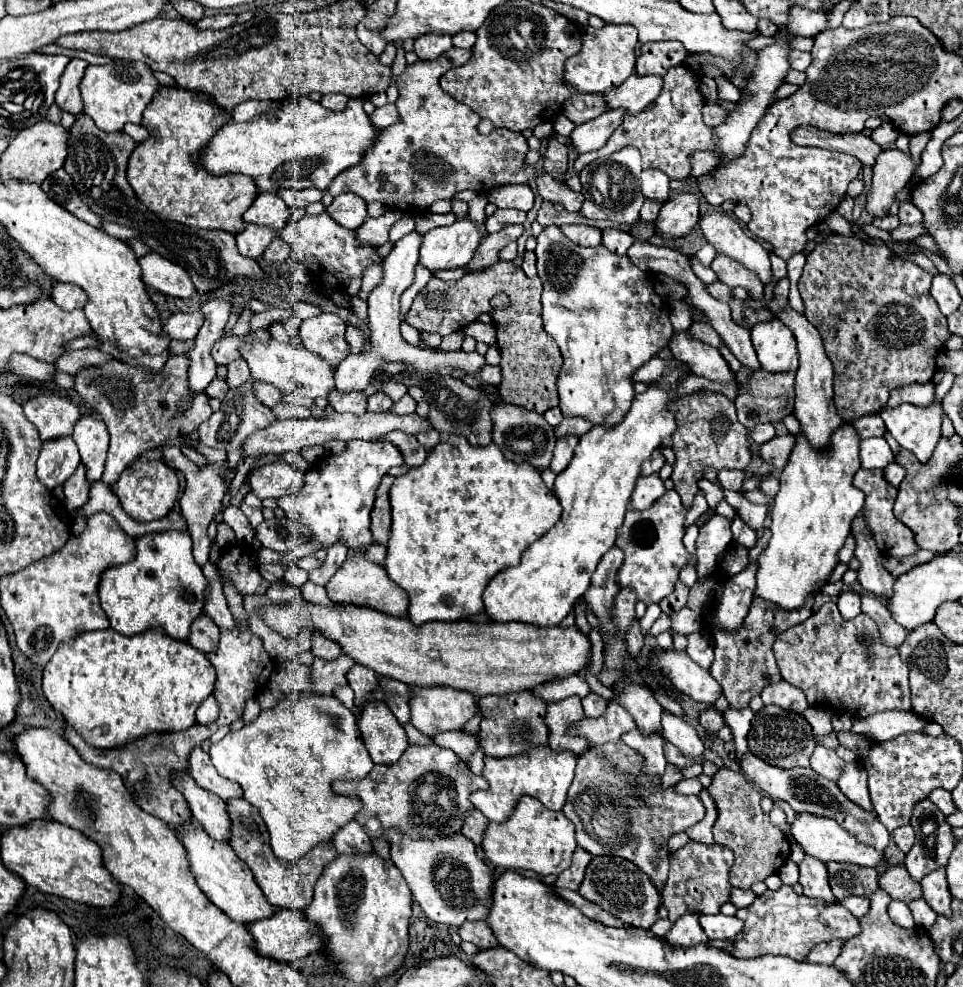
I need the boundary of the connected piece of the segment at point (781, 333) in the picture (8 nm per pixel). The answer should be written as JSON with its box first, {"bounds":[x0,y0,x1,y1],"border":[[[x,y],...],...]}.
{"bounds":[750,318,798,372],"border":[[[778,318],[754,324],[750,334],[760,366],[764,370],[768,372],[798,370],[798,352],[794,334]]]}

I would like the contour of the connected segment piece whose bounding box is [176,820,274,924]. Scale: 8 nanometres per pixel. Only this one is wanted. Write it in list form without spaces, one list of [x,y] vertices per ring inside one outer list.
[[[186,820],[178,826],[176,830],[182,846],[186,848],[188,854],[188,862],[190,868],[194,872],[194,878],[200,886],[200,890],[224,912],[228,914],[232,920],[250,924],[262,918],[268,918],[274,914],[274,906],[266,902],[260,886],[256,884],[256,880],[252,878],[250,870],[246,868],[246,864],[236,856],[236,852],[232,850],[232,846],[228,846],[228,842],[220,842],[214,840],[200,824],[194,824],[194,820]]]

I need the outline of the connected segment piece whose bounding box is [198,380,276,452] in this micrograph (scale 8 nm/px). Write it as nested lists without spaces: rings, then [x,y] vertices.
[[[248,380],[242,386],[228,390],[228,394],[222,400],[222,408],[218,412],[214,412],[206,422],[202,422],[202,426],[198,428],[198,436],[200,436],[200,442],[210,448],[218,448],[218,450],[226,450],[226,452],[240,450],[248,436],[270,426],[274,420],[276,420],[276,414],[256,398],[254,382]]]

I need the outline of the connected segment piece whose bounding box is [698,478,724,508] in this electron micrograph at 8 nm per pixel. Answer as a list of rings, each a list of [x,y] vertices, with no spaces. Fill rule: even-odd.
[[[700,478],[698,486],[704,490],[704,494],[706,494],[706,500],[708,500],[708,504],[710,504],[712,508],[716,508],[716,504],[718,504],[718,502],[724,498],[724,496],[722,496],[722,490],[720,490],[716,484],[708,482],[706,478]]]

